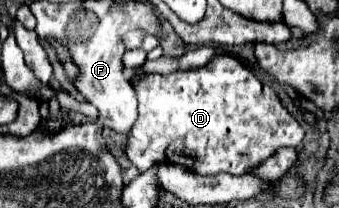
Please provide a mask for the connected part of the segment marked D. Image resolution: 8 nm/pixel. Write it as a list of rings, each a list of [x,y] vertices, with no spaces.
[[[217,53],[213,61],[201,69],[173,71],[169,75],[141,75],[135,81],[135,93],[139,99],[139,119],[129,135],[127,157],[139,171],[147,171],[155,163],[177,163],[191,173],[197,171],[199,175],[243,175],[277,153],[277,149],[301,145],[305,137],[305,129],[283,107],[277,91],[259,81],[249,67],[228,53]]]

